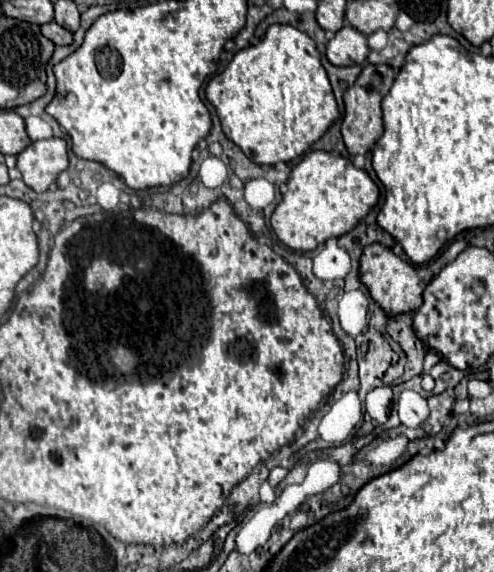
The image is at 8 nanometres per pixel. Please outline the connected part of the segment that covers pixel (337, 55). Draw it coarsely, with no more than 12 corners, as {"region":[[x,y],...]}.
{"region":[[344,26],[326,46],[334,66],[364,64],[366,36]]}

